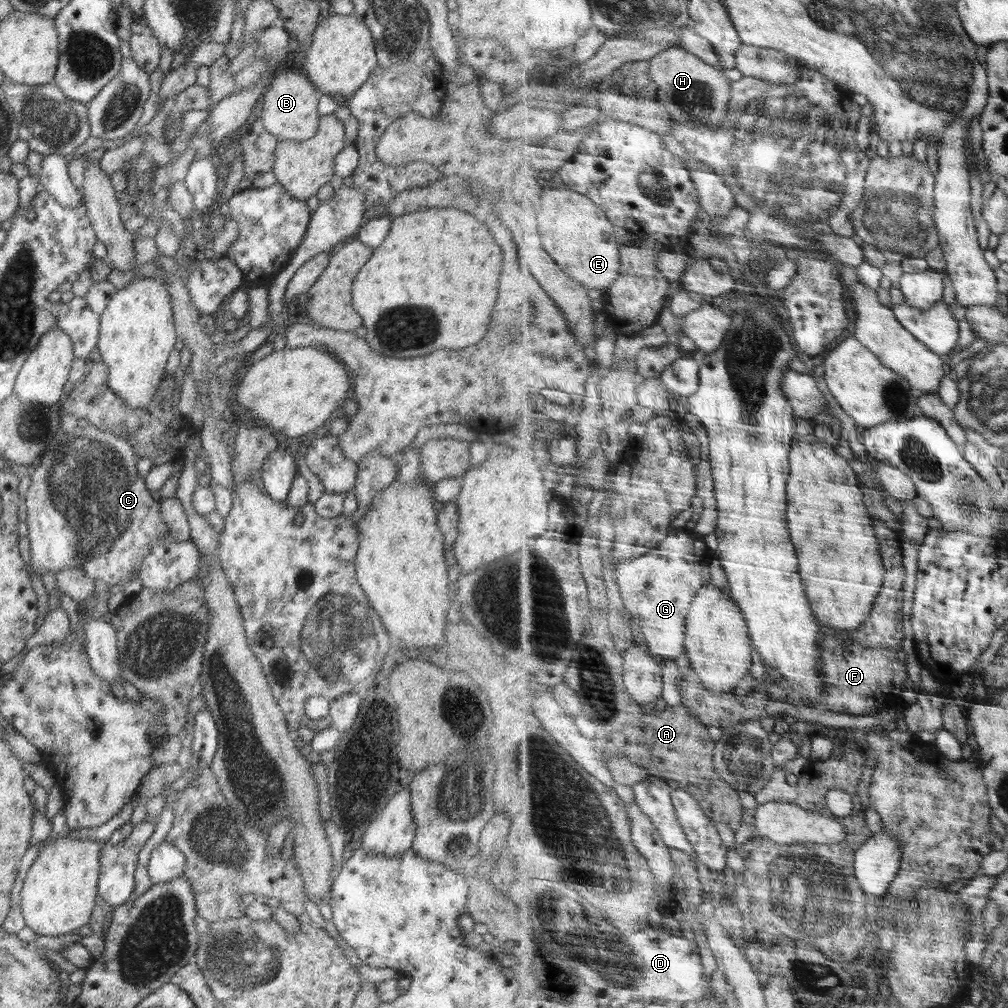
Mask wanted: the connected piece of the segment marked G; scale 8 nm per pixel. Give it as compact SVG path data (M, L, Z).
M677 529L653 552L624 562L618 568L618 586L624 606L640 621L646 645L664 660L674 660L687 650L686 624L700 590L713 585L713 560L718 555L706 546L704 535L696 529Z

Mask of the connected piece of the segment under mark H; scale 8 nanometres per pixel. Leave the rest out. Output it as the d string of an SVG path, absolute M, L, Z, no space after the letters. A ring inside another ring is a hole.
M685 46L672 47L650 59L650 77L659 86L657 99L671 115L694 128L720 128L730 112L734 98L733 83L720 67L714 67Z

